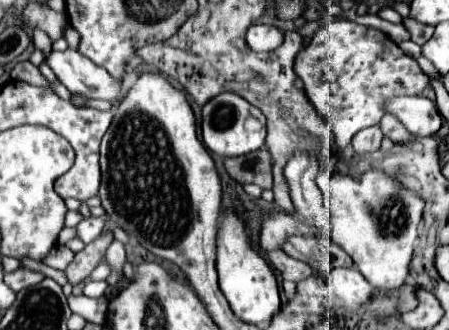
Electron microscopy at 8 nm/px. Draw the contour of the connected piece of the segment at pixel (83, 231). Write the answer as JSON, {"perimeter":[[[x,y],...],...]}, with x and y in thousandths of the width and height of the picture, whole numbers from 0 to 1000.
{"perimeter":[[[189,661],[171,679],[171,721],[180,721],[189,739],[207,733],[216,715],[225,715],[234,661]]]}

